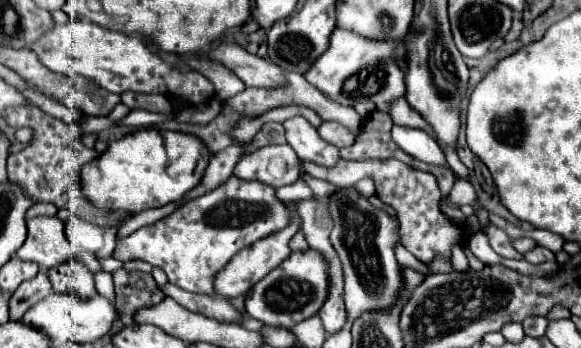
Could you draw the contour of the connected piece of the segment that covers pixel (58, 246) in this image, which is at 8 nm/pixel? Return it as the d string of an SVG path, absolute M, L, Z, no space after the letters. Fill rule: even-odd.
M58 217L26 219L26 227L28 237L18 249L18 257L22 261L34 261L40 265L40 269L50 269L70 257L80 257L92 273L100 271L100 263L92 253L72 249L64 235L64 223Z

